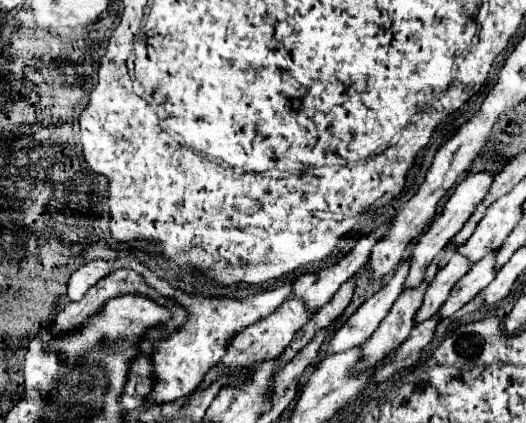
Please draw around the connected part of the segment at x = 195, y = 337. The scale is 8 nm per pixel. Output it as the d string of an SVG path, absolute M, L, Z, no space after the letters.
M288 281L278 289L262 291L262 293L244 297L244 299L190 295L190 293L176 289L172 299L190 311L190 319L186 325L180 327L178 333L168 337L166 341L156 343L156 353L154 353L156 383L154 383L154 393L150 395L150 403L174 401L174 399L186 397L188 393L198 389L204 375L224 357L224 347L226 347L226 341L230 339L230 335L242 331L246 325L252 325L254 321L266 317L278 305L282 305L290 297L292 285L294 285L294 281Z

